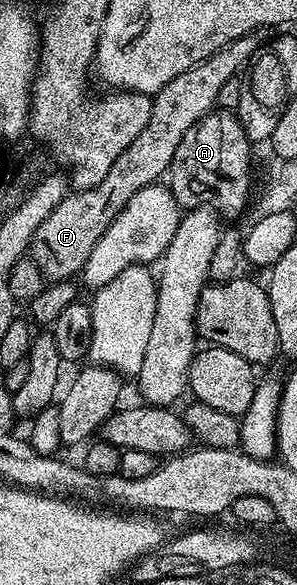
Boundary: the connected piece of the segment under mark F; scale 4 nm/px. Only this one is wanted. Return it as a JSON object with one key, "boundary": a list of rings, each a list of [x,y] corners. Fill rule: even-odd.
{"boundary":[[[247,34],[223,46],[206,60],[202,60],[194,68],[182,72],[182,76],[174,76],[170,84],[166,84],[156,94],[151,95],[150,121],[146,128],[134,136],[134,144],[114,160],[114,168],[106,172],[106,180],[94,184],[94,188],[86,188],[70,192],[38,224],[38,232],[34,232],[30,256],[48,280],[72,280],[81,273],[90,252],[99,238],[115,220],[127,202],[136,192],[152,183],[159,183],[172,167],[174,152],[178,144],[182,144],[182,136],[205,114],[217,105],[217,98],[222,84],[233,81],[236,73],[245,69],[246,63],[256,55],[262,42],[256,34]]]}

